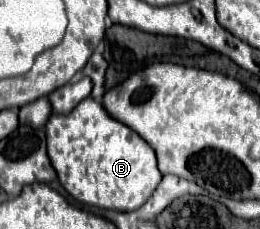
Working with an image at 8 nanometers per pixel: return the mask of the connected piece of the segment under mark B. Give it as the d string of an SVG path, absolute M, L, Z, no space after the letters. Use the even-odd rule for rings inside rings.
M85 98L69 114L53 114L45 126L47 154L63 188L81 204L137 210L151 198L163 174L157 168L155 150L129 126L109 116L105 106Z

